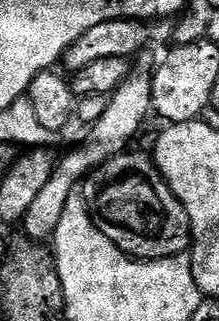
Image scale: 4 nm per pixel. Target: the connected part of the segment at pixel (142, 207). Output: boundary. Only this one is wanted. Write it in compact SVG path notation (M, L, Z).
M134 151L114 156L86 177L84 195L90 217L104 238L136 260L181 256L192 244L188 214L153 159Z

